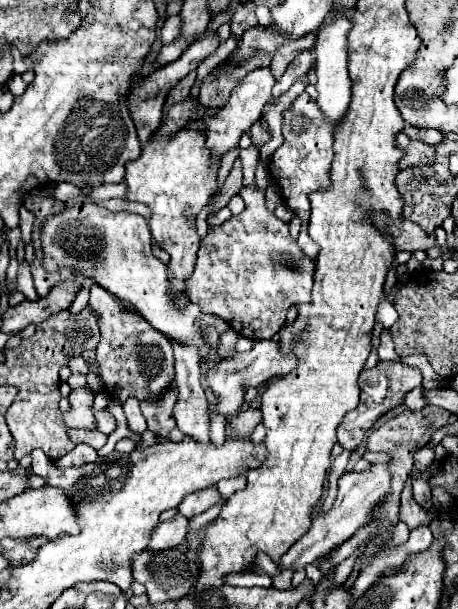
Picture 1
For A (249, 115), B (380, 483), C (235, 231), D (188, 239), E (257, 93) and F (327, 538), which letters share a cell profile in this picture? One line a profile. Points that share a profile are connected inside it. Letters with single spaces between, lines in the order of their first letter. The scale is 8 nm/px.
A E
B F
C
D

